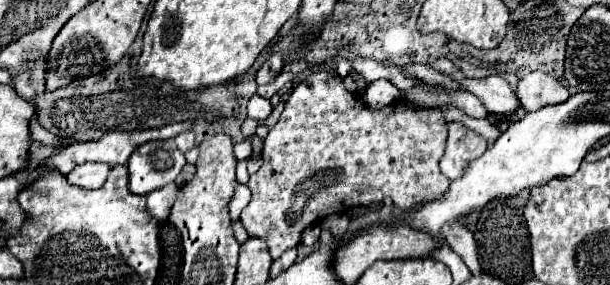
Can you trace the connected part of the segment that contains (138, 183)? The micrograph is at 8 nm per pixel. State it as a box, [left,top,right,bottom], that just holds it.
[127,139,185,195]

